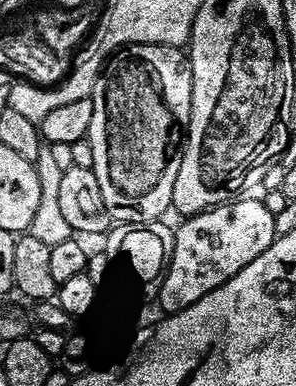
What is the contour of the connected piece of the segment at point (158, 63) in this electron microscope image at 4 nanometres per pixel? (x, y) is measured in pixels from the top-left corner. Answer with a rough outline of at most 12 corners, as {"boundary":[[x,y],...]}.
{"boundary":[[129,44],[90,100],[115,224],[172,207],[190,125],[187,52]]}

